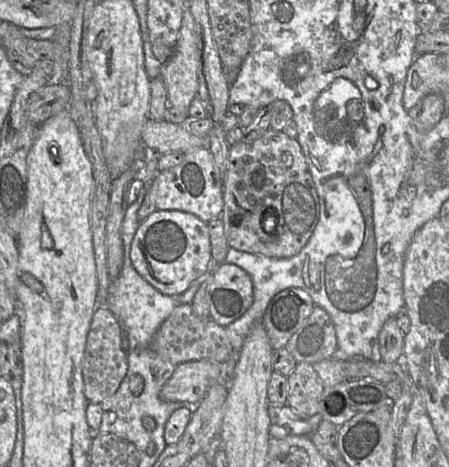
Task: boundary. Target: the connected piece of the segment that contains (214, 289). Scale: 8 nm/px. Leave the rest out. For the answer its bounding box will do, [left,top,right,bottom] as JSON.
[206,265,252,327]

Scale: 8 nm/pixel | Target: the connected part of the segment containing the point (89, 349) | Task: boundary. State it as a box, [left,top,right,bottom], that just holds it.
[82,307,128,404]

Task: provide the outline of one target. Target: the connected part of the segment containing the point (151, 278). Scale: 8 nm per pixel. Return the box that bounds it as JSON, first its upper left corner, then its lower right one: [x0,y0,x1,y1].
[130,210,213,296]

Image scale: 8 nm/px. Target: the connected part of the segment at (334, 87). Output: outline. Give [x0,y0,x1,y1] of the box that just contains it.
[315,78,361,114]

